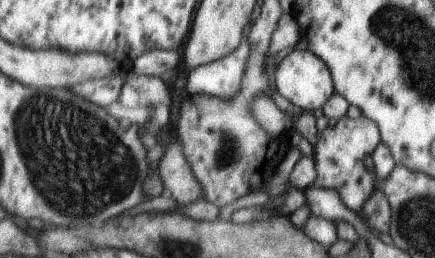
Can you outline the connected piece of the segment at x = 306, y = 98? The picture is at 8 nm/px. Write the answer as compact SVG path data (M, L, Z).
M294 49L276 67L276 89L282 97L288 99L299 110L313 112L315 109L322 109L322 105L332 97L335 88L332 87L333 77L328 69L327 64L318 55L314 55L312 51Z

